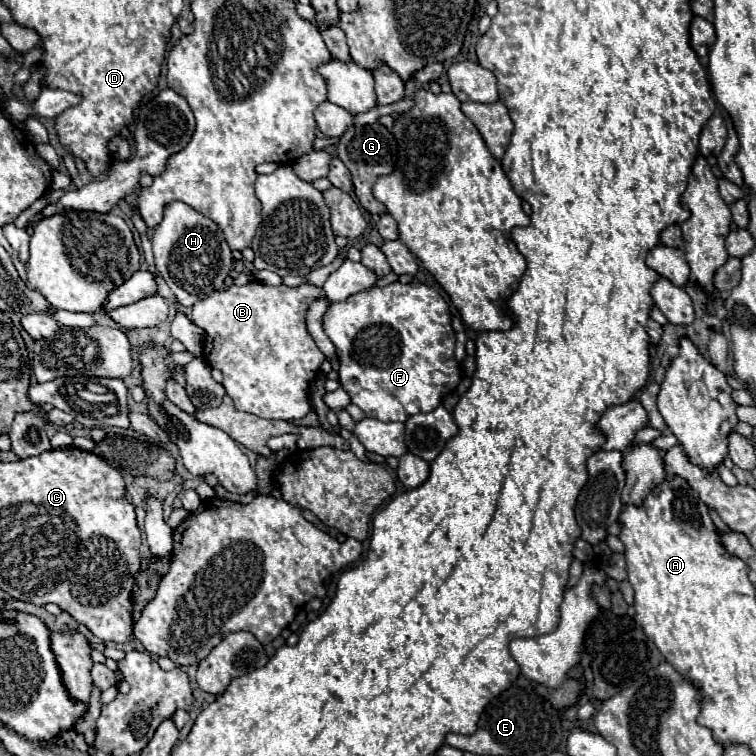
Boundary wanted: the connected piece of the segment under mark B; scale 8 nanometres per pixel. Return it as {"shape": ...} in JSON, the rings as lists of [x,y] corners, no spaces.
{"shape":[[[249,281],[243,287],[231,285],[225,291],[215,291],[193,305],[193,323],[205,331],[203,359],[223,373],[223,387],[239,411],[247,411],[263,419],[285,421],[295,421],[309,413],[311,401],[307,389],[319,373],[319,365],[325,361],[325,355],[305,327],[305,311],[317,297],[325,297],[323,289],[307,283],[299,287],[271,287],[259,281]]]}

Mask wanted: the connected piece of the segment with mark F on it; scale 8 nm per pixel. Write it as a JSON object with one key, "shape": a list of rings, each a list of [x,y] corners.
{"shape":[[[389,283],[385,287],[371,287],[347,297],[345,301],[331,303],[323,315],[323,329],[337,347],[339,357],[339,383],[349,393],[351,403],[363,409],[367,417],[379,421],[407,421],[415,413],[429,413],[443,403],[459,379],[459,363],[455,361],[455,331],[451,327],[449,307],[445,299],[423,283]]]}

